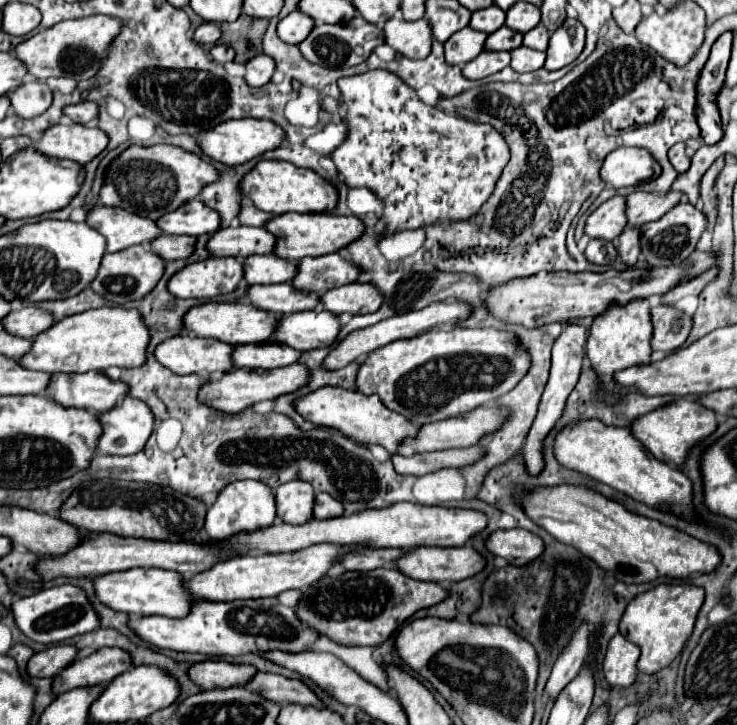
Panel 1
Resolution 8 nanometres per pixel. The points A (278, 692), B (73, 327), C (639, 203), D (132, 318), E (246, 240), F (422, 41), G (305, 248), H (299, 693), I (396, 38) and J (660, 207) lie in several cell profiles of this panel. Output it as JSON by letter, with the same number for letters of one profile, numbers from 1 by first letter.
{"A":1,"B":2,"C":3,"D":2,"E":4,"F":5,"G":6,"H":1,"I":5,"J":3}

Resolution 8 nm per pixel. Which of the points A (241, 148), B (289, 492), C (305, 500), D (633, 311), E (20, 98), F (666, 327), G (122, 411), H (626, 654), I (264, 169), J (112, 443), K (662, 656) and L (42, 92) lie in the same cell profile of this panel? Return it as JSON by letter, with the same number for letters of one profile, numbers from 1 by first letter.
{"A":1,"B":2,"C":2,"D":3,"E":4,"F":5,"G":6,"H":7,"I":8,"J":6,"K":9,"L":4}

